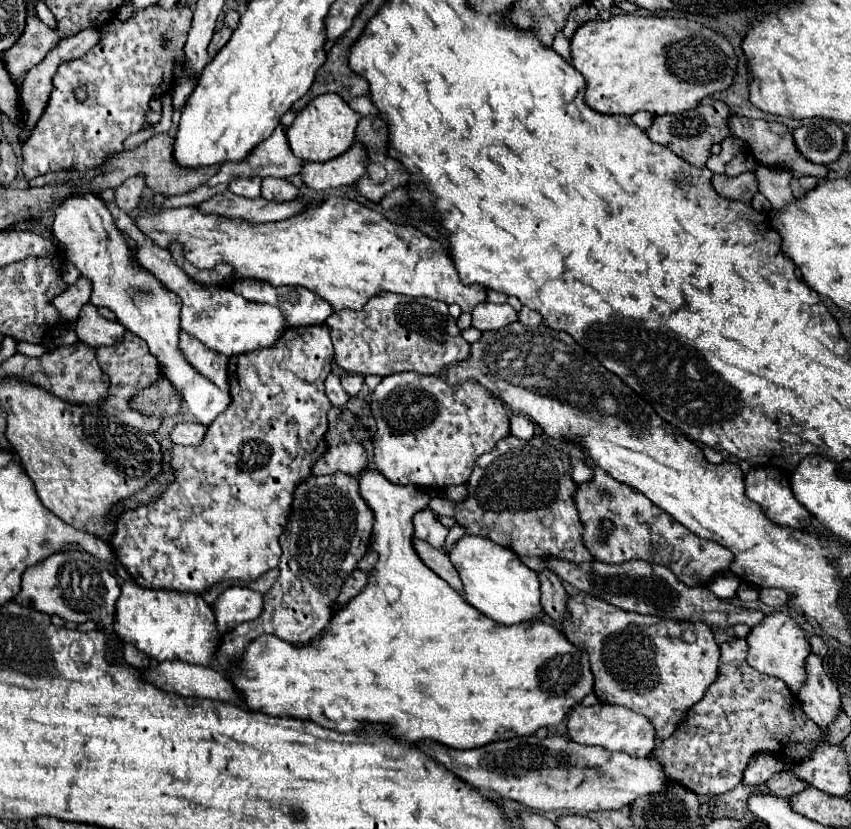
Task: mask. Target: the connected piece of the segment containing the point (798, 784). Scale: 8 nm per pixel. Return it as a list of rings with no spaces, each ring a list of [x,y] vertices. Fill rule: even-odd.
[[[785,770],[779,772],[779,774],[775,774],[775,776],[771,776],[767,780],[767,786],[769,786],[769,792],[781,794],[785,798],[791,798],[791,796],[803,792],[805,788],[809,788],[809,784],[805,784],[805,780],[793,776],[791,772],[785,772]]]

